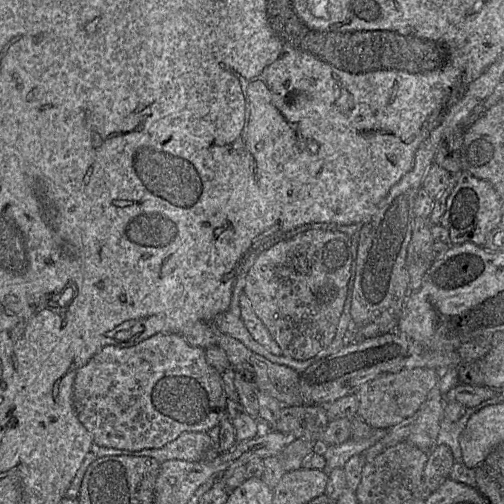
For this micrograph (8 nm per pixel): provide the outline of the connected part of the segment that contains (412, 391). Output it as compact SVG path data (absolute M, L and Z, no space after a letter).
M427 367L403 369L399 372L385 372L363 384L356 395L359 406L357 416L372 429L388 429L403 419L414 415L424 402L427 393L437 385L441 372Z

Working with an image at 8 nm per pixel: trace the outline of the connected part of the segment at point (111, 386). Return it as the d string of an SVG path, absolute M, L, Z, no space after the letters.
M157 333L131 347L108 345L97 352L75 377L73 386L73 402L80 422L93 438L93 443L101 447L140 451L143 449L159 449L176 439L183 432L208 432L219 424L220 412L226 411L227 396L223 389L221 374L210 366L205 357L205 349L191 346L177 333Z

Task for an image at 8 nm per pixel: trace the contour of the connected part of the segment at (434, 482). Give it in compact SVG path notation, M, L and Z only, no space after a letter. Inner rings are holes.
M445 444L435 445L428 452L423 481L430 492L435 491L449 477L454 462L452 451Z

